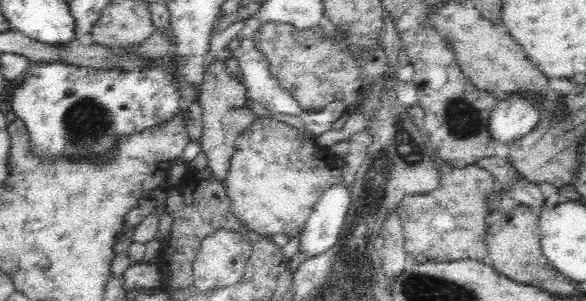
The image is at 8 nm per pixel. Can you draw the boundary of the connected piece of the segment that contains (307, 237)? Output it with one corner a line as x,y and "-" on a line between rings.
343,180
322,190
300,235
306,257
321,255
338,243
351,199
352,190

